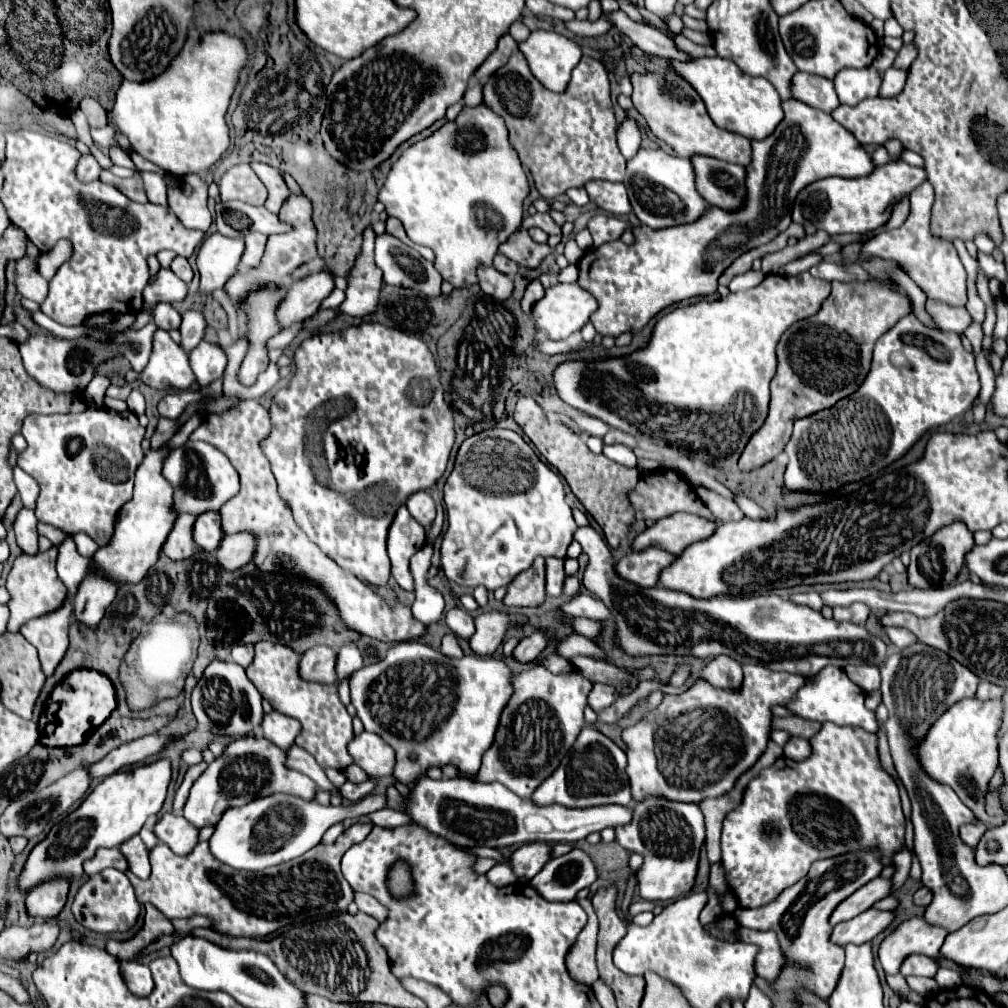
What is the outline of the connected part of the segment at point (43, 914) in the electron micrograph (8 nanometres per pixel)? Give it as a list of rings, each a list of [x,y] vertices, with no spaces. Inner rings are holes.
[[[58,876],[58,880],[46,880],[46,884],[38,884],[38,888],[32,888],[32,892],[26,898],[28,914],[32,918],[44,918],[44,920],[56,918],[66,904],[68,886],[70,880]]]

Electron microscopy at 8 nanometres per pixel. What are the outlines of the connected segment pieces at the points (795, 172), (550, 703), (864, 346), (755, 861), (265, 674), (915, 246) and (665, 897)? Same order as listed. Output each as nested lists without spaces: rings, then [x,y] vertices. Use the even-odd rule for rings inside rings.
[[[794,98],[782,102],[782,108],[784,108],[786,116],[784,116],[784,120],[778,124],[778,128],[774,130],[774,134],[768,136],[766,140],[754,140],[754,142],[752,142],[752,164],[746,168],[746,190],[748,190],[748,194],[746,194],[746,202],[744,202],[742,210],[738,210],[738,212],[724,212],[724,210],[720,210],[720,208],[716,208],[716,206],[710,206],[708,212],[706,212],[698,222],[694,222],[694,224],[682,224],[682,226],[662,228],[662,230],[652,230],[652,228],[646,228],[646,226],[638,226],[638,228],[632,228],[632,232],[634,232],[634,236],[636,236],[636,242],[634,242],[632,246],[626,246],[622,240],[614,240],[614,242],[602,244],[600,248],[596,248],[596,252],[586,254],[586,256],[578,262],[578,270],[580,270],[578,284],[580,284],[582,288],[586,288],[588,292],[592,292],[592,294],[596,296],[598,304],[600,304],[600,308],[598,308],[598,310],[592,314],[592,318],[590,318],[590,322],[594,324],[594,328],[596,328],[596,332],[598,332],[600,336],[618,338],[618,336],[624,334],[624,332],[636,334],[636,332],[640,332],[660,310],[664,310],[666,306],[670,306],[670,304],[674,304],[674,302],[680,302],[680,300],[686,300],[686,298],[714,294],[716,288],[718,288],[718,278],[720,278],[720,274],[722,274],[740,254],[744,254],[744,252],[748,252],[748,250],[752,250],[752,248],[756,248],[756,246],[760,246],[760,244],[766,244],[766,242],[774,240],[782,230],[786,230],[786,228],[790,226],[790,222],[792,222],[792,218],[790,218],[790,204],[794,202],[796,194],[798,194],[804,186],[808,186],[808,184],[812,184],[812,182],[816,182],[816,180],[820,180],[820,178],[828,178],[828,176],[842,176],[842,178],[870,176],[870,172],[872,172],[872,168],[874,168],[874,162],[872,162],[870,154],[868,154],[868,152],[864,150],[864,146],[862,146],[842,124],[838,124],[830,114],[818,112],[818,108],[810,108],[808,104],[802,104],[800,100],[794,100]]]
[[[536,664],[514,676],[514,688],[516,692],[502,712],[496,740],[484,754],[478,780],[500,782],[514,794],[530,798],[538,784],[558,768],[578,738],[584,726],[584,706],[592,682],[578,670],[552,674],[542,664]]]
[[[832,282],[832,294],[818,314],[784,332],[778,344],[778,372],[770,384],[772,400],[766,424],[746,444],[738,466],[746,472],[764,466],[784,450],[796,418],[832,408],[838,400],[850,396],[870,370],[876,340],[908,312],[912,308],[906,298],[876,282]]]
[[[832,722],[822,724],[822,730],[810,738],[812,744],[812,756],[802,760],[802,762],[794,762],[790,758],[780,758],[778,762],[774,762],[770,768],[764,768],[754,780],[750,780],[750,784],[746,786],[746,792],[742,796],[742,804],[738,808],[734,808],[732,812],[726,814],[724,820],[724,828],[722,828],[722,868],[726,872],[726,882],[730,886],[730,890],[736,894],[740,908],[758,908],[762,904],[772,902],[784,888],[796,884],[800,878],[804,878],[812,866],[812,862],[820,860],[820,858],[832,858],[844,852],[854,852],[854,850],[862,850],[862,848],[878,848],[882,852],[882,860],[886,860],[884,864],[892,864],[892,854],[902,846],[904,842],[904,814],[902,814],[902,806],[900,806],[900,796],[898,796],[898,788],[894,784],[894,780],[884,772],[882,764],[880,764],[880,756],[878,756],[878,736],[870,734],[862,728],[854,728],[854,726],[836,726]]]
[[[258,642],[254,662],[246,668],[246,674],[274,710],[300,720],[302,732],[296,738],[298,746],[308,750],[322,768],[344,770],[354,762],[346,750],[348,742],[354,738],[352,716],[340,702],[336,684],[310,684],[302,680],[302,676],[298,676],[298,664],[300,654],[292,648],[276,642]]]
[[[925,181],[910,195],[910,216],[896,232],[880,232],[870,242],[864,244],[864,260],[884,258],[896,262],[924,292],[928,298],[942,300],[950,306],[966,306],[966,270],[958,258],[958,252],[952,242],[936,238],[930,234],[931,208],[935,200],[932,185]]]
[[[646,796],[646,800],[634,802],[630,824],[616,828],[616,840],[626,850],[644,856],[644,864],[636,874],[640,896],[644,900],[668,902],[690,894],[698,870],[700,846],[704,842],[704,818],[698,804]]]

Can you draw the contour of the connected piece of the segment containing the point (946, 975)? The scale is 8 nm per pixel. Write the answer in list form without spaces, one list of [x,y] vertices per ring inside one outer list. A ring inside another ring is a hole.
[[[940,968],[938,974],[934,976],[934,980],[938,982],[940,988],[954,988],[954,986],[960,986],[960,976],[956,970],[950,970],[950,968]]]

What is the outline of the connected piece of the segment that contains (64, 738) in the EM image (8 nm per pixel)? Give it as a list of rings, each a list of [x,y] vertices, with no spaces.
[[[80,668],[78,672],[70,672],[52,692],[50,700],[56,700],[60,704],[58,712],[50,718],[50,724],[54,724],[52,734],[44,734],[40,738],[40,744],[44,746],[76,746],[86,740],[88,732],[98,728],[116,708],[116,690],[108,676],[102,676],[102,672],[94,672],[88,668]]]

